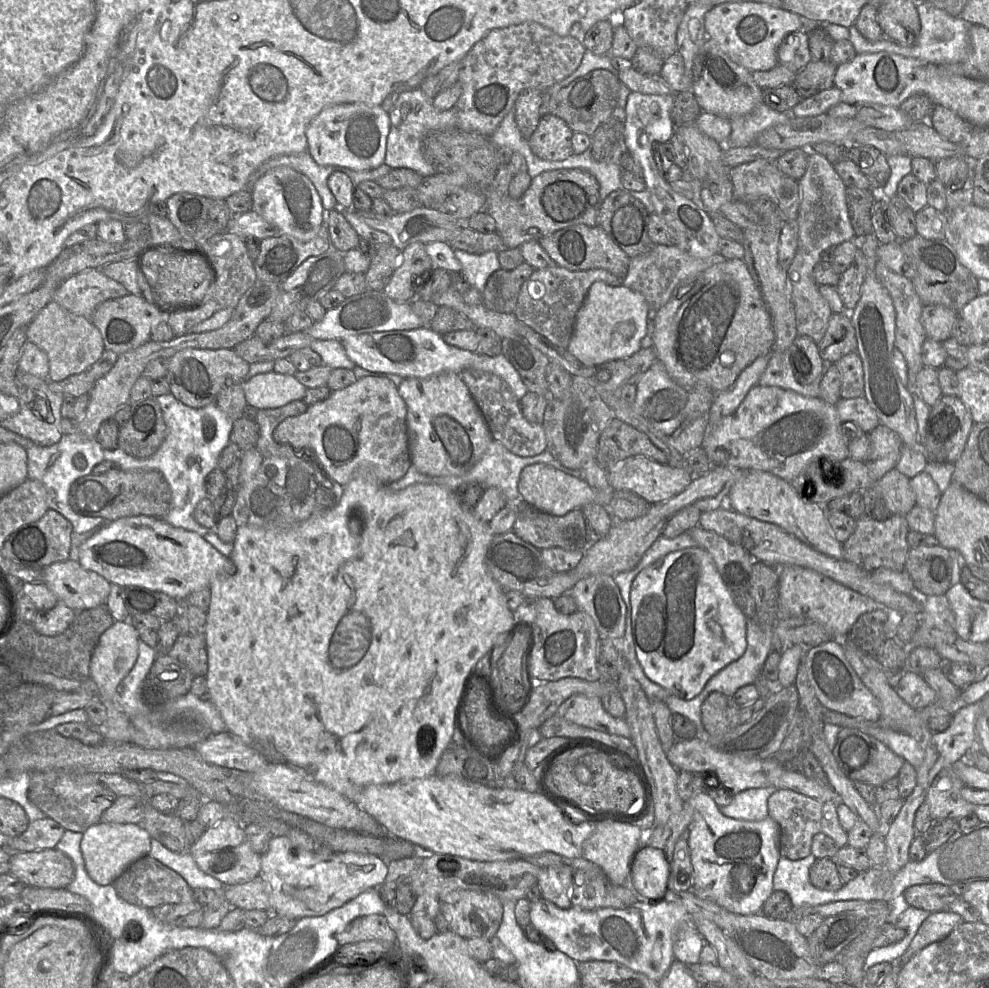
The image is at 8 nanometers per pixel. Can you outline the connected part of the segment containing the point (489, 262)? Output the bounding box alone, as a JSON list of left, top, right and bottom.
[454,249,501,294]

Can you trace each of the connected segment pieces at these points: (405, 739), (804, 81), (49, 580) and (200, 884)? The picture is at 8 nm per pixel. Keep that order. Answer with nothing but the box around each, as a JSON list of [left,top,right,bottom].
[[204,467,515,800],[793,60,836,99],[42,558,111,612],[148,839,224,890]]

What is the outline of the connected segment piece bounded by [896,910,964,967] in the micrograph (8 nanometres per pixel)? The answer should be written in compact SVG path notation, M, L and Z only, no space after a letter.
M950 910L932 912L920 926L907 951L896 963L901 966L927 945L944 939L950 932L964 922L963 918Z

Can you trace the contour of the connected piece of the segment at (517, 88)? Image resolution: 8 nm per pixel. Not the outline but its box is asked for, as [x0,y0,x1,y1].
[455,22,586,137]

